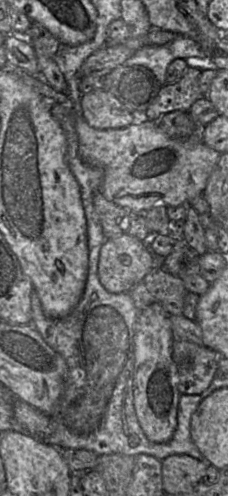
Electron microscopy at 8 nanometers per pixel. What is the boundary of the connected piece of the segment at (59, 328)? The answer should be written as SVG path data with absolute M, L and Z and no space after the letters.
M70 98L52 105L51 113L61 125L67 139L67 162L77 180L82 205L87 220L89 250L88 276L83 295L66 317L48 318L42 309L37 292L31 295L32 323L44 341L58 352L67 364L64 390L52 415L54 433L48 443L59 449L87 449L97 455L148 454L163 461L173 454L186 454L211 465L191 438L191 419L201 404L202 395L181 394L178 405L177 427L171 440L166 443L151 442L144 434L134 408L134 336L139 315L129 293L113 294L107 291L98 277L99 256L105 242L102 225L95 210L93 198L100 192L104 170L85 163L79 156L79 140L76 131L75 104Z

